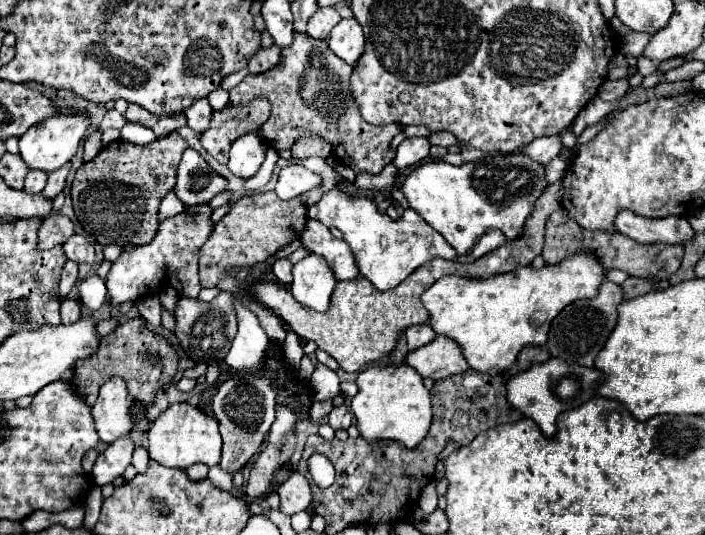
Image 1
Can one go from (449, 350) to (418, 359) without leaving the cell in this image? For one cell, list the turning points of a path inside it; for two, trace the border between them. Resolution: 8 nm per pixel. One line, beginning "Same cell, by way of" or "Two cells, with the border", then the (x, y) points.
Same cell, by way of (434, 351)

